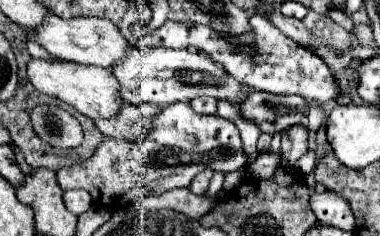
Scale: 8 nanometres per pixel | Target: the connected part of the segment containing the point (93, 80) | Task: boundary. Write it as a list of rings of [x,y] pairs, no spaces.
[[[30,59],[28,63],[28,81],[42,93],[54,99],[60,99],[68,105],[72,105],[76,111],[90,119],[98,117],[112,117],[120,105],[122,99],[118,97],[118,83],[104,67],[96,65],[80,65],[70,61],[50,61],[50,59]]]

